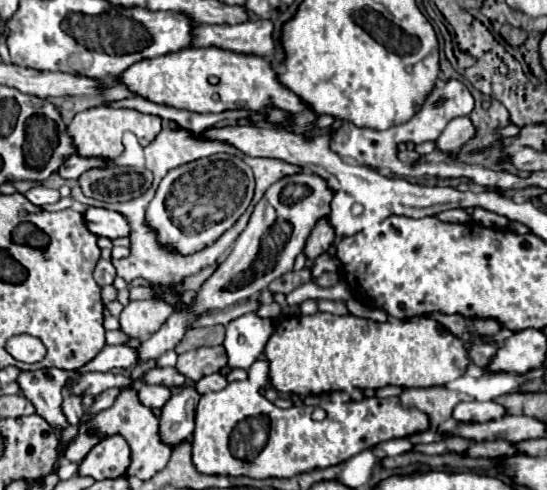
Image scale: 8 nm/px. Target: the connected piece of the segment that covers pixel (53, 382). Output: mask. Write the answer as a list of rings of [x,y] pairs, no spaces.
[[[39,369],[23,371],[17,377],[17,383],[23,395],[35,405],[37,413],[49,421],[53,427],[65,429],[69,423],[61,413],[61,391],[65,381],[76,378],[83,373],[79,371],[61,371],[61,369]]]

